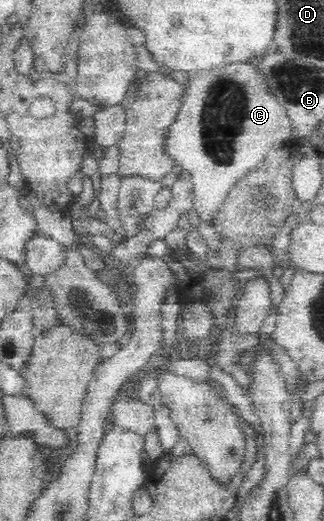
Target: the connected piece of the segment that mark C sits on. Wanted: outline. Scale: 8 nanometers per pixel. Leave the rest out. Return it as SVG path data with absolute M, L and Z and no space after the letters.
M249 60L242 61L191 74L182 97L183 105L180 106L174 124L165 133L164 144L177 170L189 170L192 175L193 208L198 212L200 222L206 224L211 224L215 219L219 206L238 180L246 176L258 162L262 162L269 152L285 146L286 140L291 140L287 108L278 104L260 68L248 64Z

